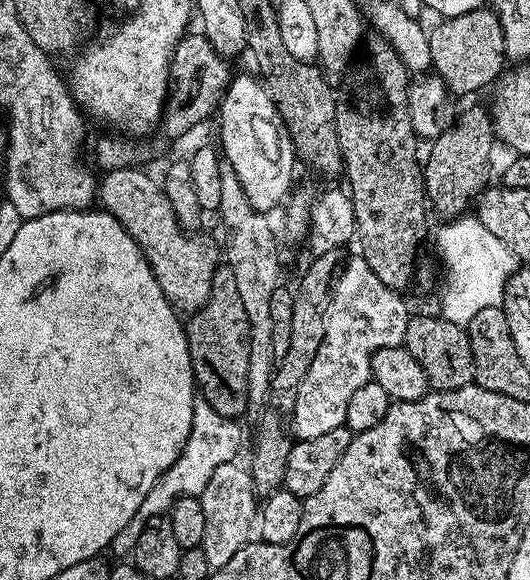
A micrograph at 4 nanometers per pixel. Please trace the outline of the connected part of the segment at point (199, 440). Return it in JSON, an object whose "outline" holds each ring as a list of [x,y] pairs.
{"outline":[[[202,401],[196,402],[193,409],[193,429],[177,461],[173,461],[173,465],[169,465],[165,473],[161,473],[153,489],[149,489],[145,501],[141,501],[141,509],[133,513],[133,521],[129,521],[129,525],[125,525],[125,529],[121,529],[121,533],[117,533],[117,537],[111,542],[110,550],[123,555],[119,557],[130,556],[131,550],[137,545],[137,537],[141,537],[141,529],[145,529],[149,520],[166,516],[176,500],[185,495],[196,497],[202,495],[205,485],[209,485],[209,477],[213,477],[216,469],[226,463],[236,462],[238,455],[235,454],[238,453],[239,446],[243,443],[243,431],[238,427],[239,425],[236,420],[217,413],[213,405]]]}

